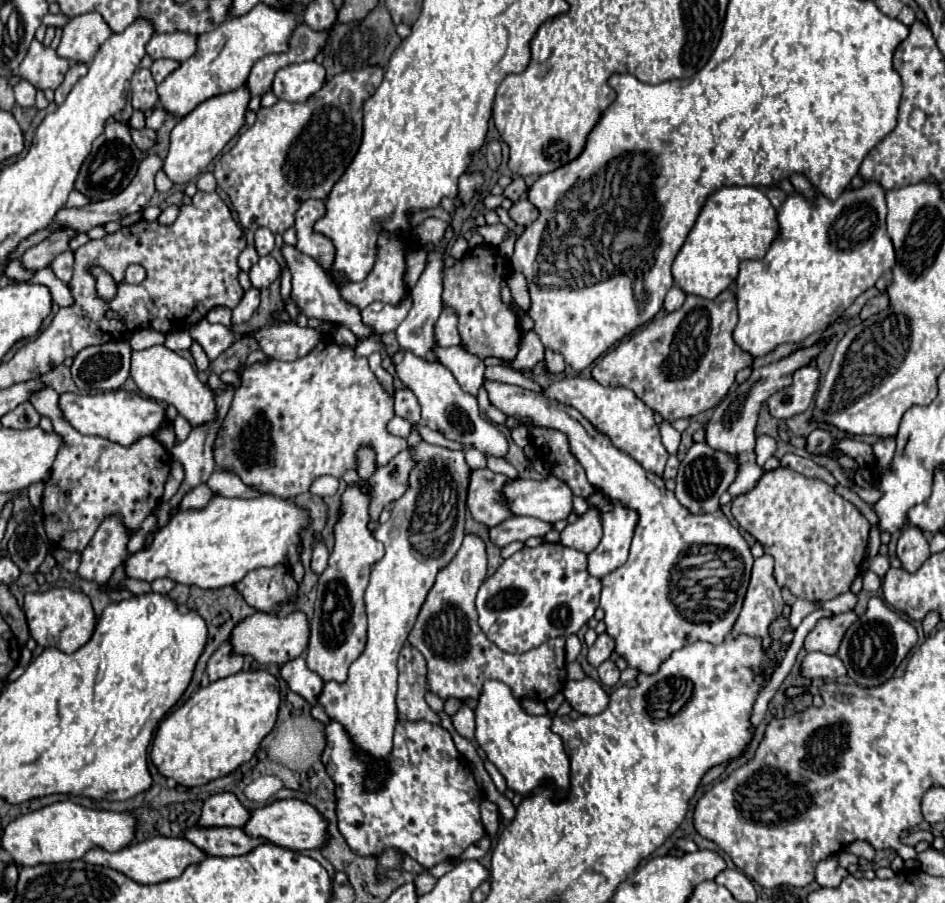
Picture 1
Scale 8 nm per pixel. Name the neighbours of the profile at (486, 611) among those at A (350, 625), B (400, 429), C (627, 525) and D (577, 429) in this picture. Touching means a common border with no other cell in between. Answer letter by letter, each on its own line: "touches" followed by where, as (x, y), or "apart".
A: apart
B: apart
C: touches (589, 572)
D: touches (600, 592)

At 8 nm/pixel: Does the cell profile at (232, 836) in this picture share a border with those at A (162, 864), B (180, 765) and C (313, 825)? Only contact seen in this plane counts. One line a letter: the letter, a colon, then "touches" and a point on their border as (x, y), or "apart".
A: touches (196, 845)
B: apart
C: touches (254, 837)

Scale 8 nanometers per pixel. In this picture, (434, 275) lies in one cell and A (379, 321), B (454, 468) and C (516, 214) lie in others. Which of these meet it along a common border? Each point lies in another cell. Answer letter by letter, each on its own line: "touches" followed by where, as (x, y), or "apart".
A: touches (407, 311)
B: apart
C: apart

